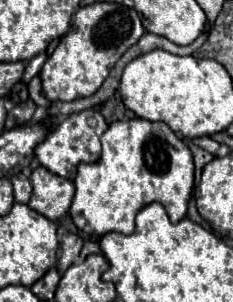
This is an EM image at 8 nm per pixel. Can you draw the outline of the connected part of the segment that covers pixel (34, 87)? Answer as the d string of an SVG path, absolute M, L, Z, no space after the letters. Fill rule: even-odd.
M39 74L33 76L33 80L29 82L29 96L31 96L31 100L33 100L37 106L43 106L43 108L49 106L49 100L47 100L47 98L43 96L43 92L41 92L41 80L39 80Z

